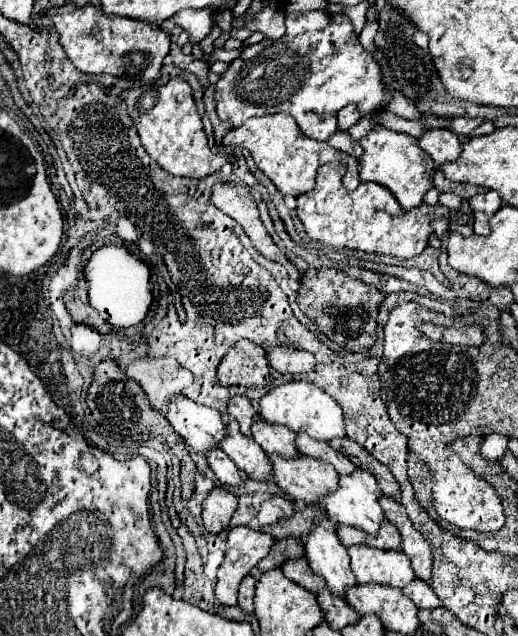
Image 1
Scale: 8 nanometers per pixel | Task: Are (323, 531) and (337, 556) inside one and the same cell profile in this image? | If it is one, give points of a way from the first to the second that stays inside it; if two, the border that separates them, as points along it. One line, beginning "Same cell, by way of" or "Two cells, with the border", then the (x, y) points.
Same cell, by way of (326, 546)

